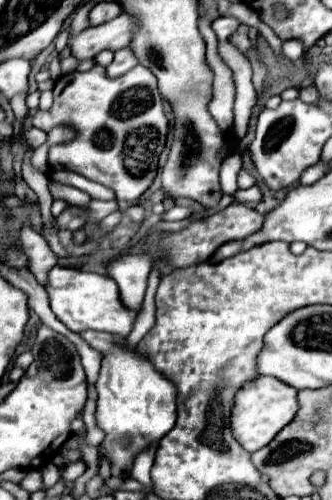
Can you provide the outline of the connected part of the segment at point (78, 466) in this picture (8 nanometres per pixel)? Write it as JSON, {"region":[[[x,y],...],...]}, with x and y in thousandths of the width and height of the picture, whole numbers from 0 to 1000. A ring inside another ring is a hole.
{"region":[[[232,922],[232,926],[202,930],[202,934],[196,934],[196,942],[190,942],[190,958],[196,958],[196,966],[226,962],[232,954],[244,954],[244,950],[250,950],[250,942],[256,942],[256,926],[250,926],[250,922]]]}

